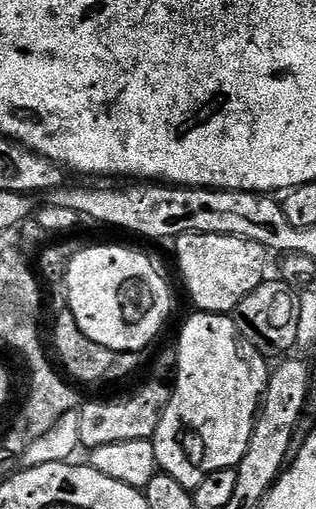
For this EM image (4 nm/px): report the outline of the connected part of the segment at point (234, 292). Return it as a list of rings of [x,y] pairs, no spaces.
[[[181,235],[174,238],[174,245],[175,257],[179,260],[179,273],[187,284],[187,293],[195,304],[194,308],[204,313],[234,314],[237,303],[241,303],[249,291],[257,291],[257,287],[268,276],[269,250],[249,239],[237,239],[229,235]]]

